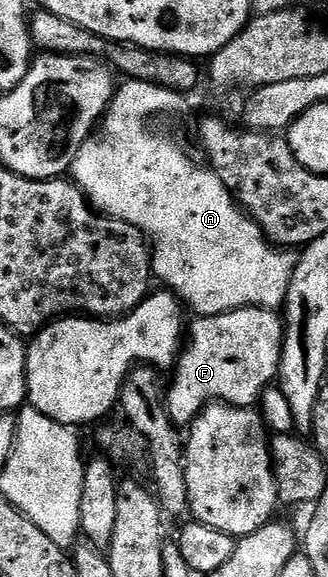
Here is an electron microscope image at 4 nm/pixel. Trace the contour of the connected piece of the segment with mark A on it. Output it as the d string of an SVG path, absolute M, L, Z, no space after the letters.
M129 78L121 81L115 94L112 96L111 102L108 104L108 113L102 119L102 129L99 131L100 142L98 137L93 136L87 138L82 144L82 148L78 152L78 156L74 156L72 161L72 169L70 171L71 181L80 187L88 203L92 209L103 214L106 218L114 220L122 220L126 224L130 224L134 228L138 228L140 233L150 243L150 253L152 256L152 275L159 282L164 282L167 289L170 289L181 301L199 317L206 315L218 315L222 312L234 311L242 307L262 307L264 309L279 309L289 292L290 280L293 278L293 270L296 267L298 256L295 251L288 248L273 247L265 235L261 232L261 228L251 215L245 213L243 207L236 201L235 195L229 192L226 184L217 174L208 166L196 164L195 160L189 156L185 148L170 135L164 133L160 126L156 126L155 119L164 118L176 113L182 106L183 95L177 90L170 90L162 85L152 82L143 82L141 79Z

